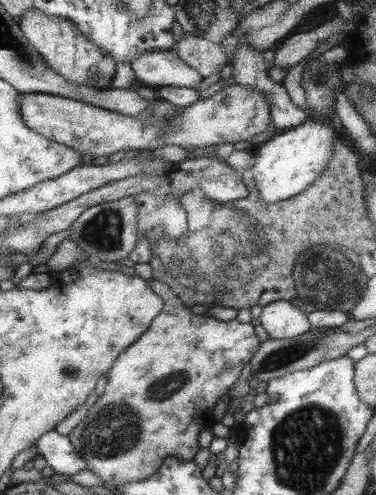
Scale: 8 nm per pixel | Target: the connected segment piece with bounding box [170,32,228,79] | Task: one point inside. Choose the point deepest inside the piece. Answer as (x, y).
(205, 57)

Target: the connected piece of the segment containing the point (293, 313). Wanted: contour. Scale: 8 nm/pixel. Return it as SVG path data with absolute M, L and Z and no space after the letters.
M287 300L267 304L258 317L270 340L291 339L311 330L305 314Z

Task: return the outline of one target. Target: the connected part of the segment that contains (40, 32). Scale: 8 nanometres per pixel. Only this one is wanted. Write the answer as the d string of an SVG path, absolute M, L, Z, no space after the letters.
M35 8L25 10L18 27L30 42L31 48L41 56L42 62L59 77L69 80L71 84L83 84L102 91L107 89L115 75L115 62L99 46L89 42L79 30L65 18L43 16Z

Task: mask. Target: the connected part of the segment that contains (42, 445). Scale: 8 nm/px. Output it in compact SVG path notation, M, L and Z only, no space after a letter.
M49 430L49 432L41 434L35 440L34 445L39 454L46 460L46 465L51 466L54 473L66 474L73 478L79 474L79 470L85 470L85 461L73 449L67 435Z

